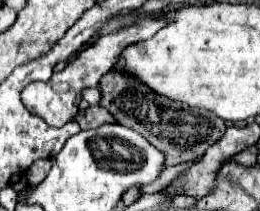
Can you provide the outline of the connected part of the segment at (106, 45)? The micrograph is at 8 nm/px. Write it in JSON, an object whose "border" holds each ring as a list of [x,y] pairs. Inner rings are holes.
{"border":[[[149,16],[145,18],[139,18],[133,26],[129,28],[123,28],[119,32],[111,32],[107,36],[101,36],[95,44],[91,44],[89,48],[85,48],[83,52],[77,54],[75,60],[67,62],[67,66],[61,70],[61,72],[53,72],[51,80],[47,82],[33,82],[29,86],[25,86],[25,90],[21,92],[21,100],[25,104],[25,108],[31,112],[31,114],[37,114],[41,116],[49,126],[63,126],[67,124],[69,120],[73,120],[79,112],[79,102],[81,102],[81,92],[85,88],[95,88],[99,86],[99,80],[109,72],[113,70],[113,66],[117,64],[117,58],[121,54],[121,50],[133,42],[139,42],[139,40],[147,40],[151,38],[159,28],[163,26],[163,22],[157,22]]]}

